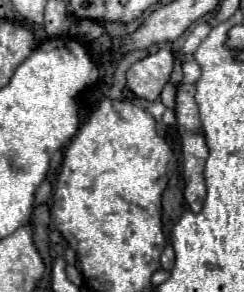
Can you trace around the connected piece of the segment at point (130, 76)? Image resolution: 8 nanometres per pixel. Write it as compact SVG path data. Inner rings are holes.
M159 48L155 54L145 56L127 70L127 86L135 96L145 100L157 100L173 70L173 52Z

